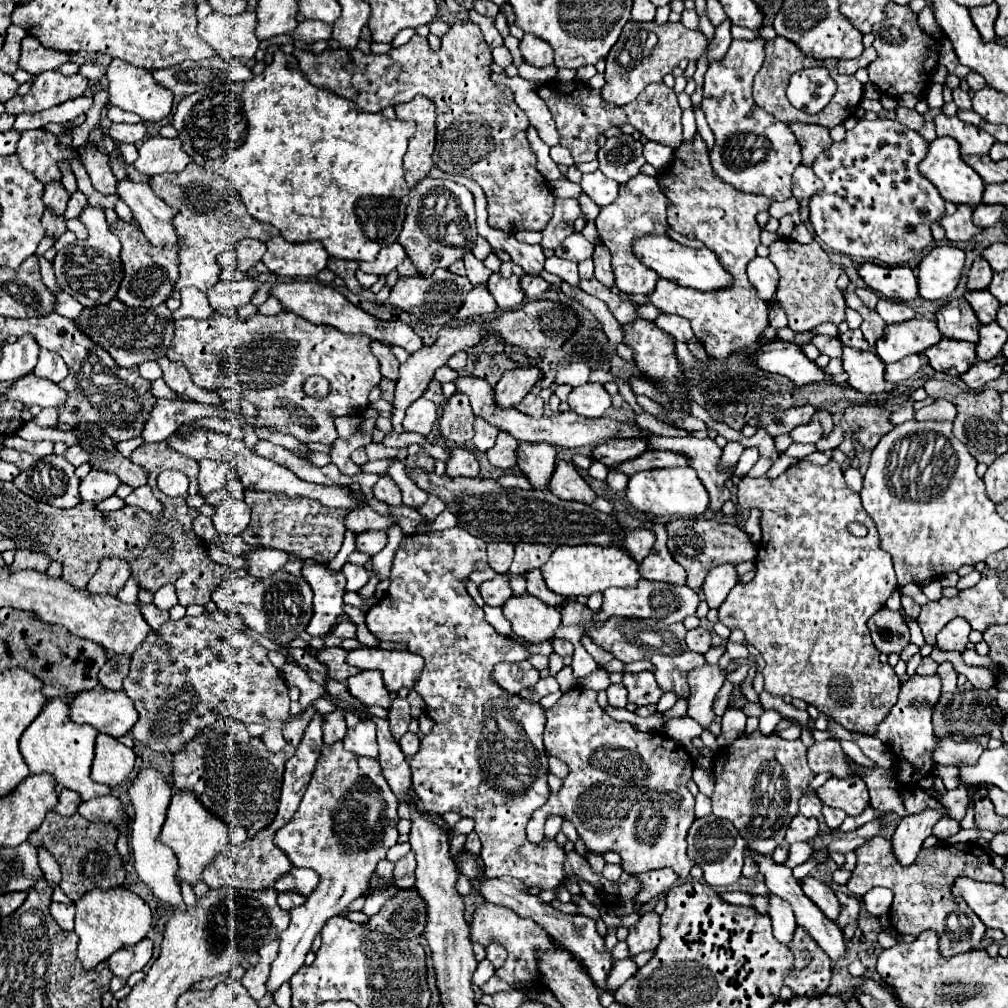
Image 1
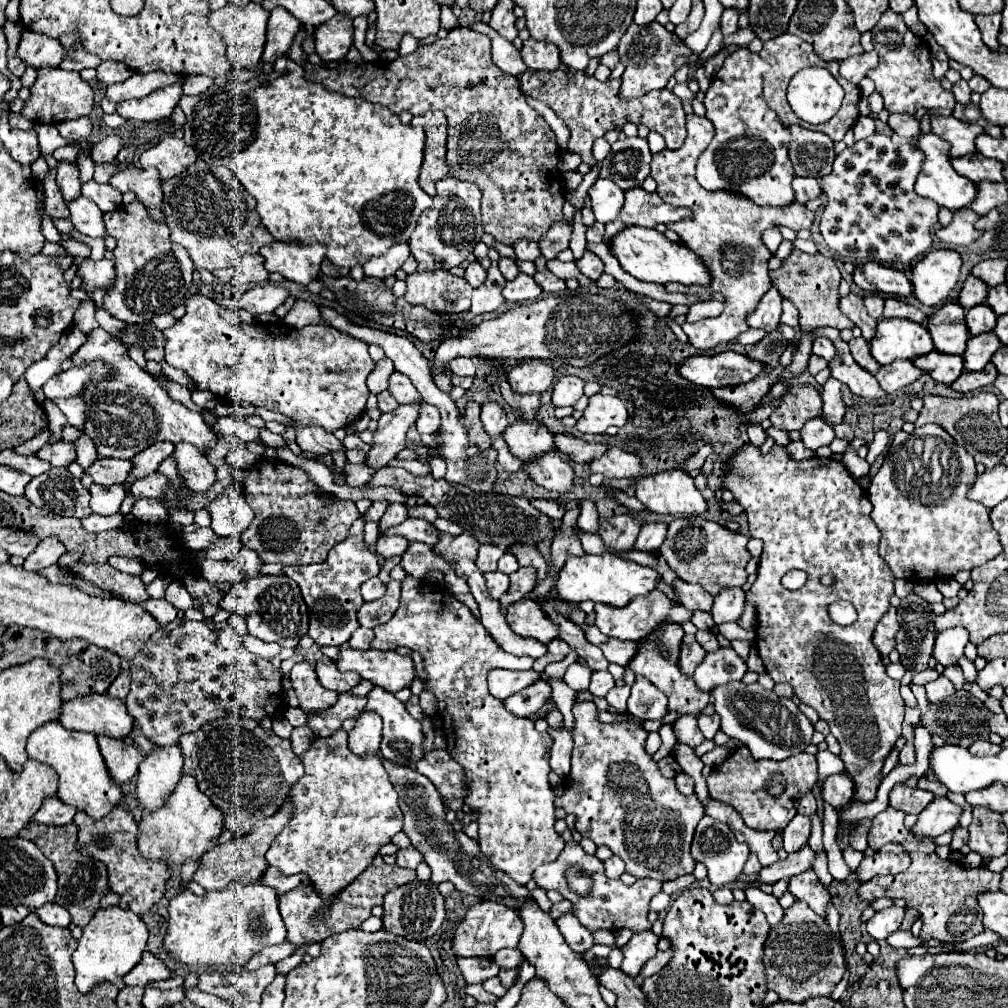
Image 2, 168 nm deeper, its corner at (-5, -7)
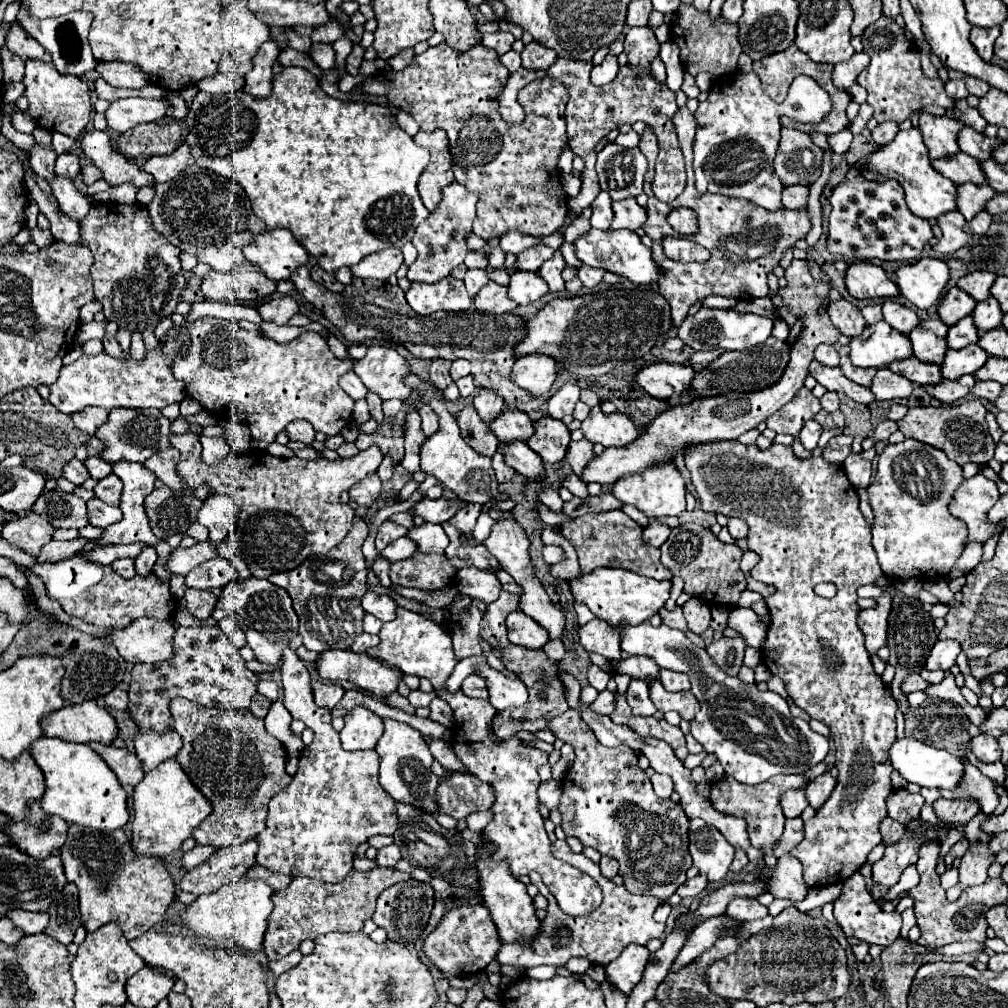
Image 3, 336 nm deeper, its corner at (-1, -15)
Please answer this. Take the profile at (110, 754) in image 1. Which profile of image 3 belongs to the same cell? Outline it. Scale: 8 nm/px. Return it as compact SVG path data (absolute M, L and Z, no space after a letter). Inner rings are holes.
M89 742L89 746L107 762L107 766L115 772L115 776L119 778L119 782L123 786L125 784L137 786L139 780L145 776L143 770L141 770L141 762L127 748L105 746L105 744L99 744L99 742Z

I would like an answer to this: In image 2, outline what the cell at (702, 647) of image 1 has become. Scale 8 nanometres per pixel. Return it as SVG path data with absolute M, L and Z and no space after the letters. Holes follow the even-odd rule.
M685 634L681 640L681 654L679 654L679 668L681 674L691 678L697 664L701 664L701 660L705 658L705 650L699 646L699 642L695 640L693 634Z

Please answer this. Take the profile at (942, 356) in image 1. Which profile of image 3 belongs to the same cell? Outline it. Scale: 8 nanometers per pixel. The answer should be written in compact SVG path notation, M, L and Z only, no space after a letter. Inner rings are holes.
M907 358L901 362L893 362L889 364L889 368L901 376L905 376L907 380L921 384L921 386L933 386L939 384L943 380L941 376L941 368L937 364L925 364L917 358Z

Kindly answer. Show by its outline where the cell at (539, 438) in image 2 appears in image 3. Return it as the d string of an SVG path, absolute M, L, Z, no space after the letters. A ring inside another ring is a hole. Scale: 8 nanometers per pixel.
M505 408L503 414L489 424L489 428L493 428L495 436L503 444L509 444L511 440L527 442L529 436L533 436L533 420L521 410Z

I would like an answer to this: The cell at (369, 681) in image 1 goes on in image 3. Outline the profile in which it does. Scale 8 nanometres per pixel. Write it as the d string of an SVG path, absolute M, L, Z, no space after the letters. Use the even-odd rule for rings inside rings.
M383 718L383 724L385 724L383 736L379 738L379 742L375 746L375 752L381 758L381 768L379 768L381 786L397 802L413 802L415 806L419 806L425 812L435 812L437 806L433 802L433 794L435 794L439 778L431 772L433 756L425 744L423 736L405 722Z

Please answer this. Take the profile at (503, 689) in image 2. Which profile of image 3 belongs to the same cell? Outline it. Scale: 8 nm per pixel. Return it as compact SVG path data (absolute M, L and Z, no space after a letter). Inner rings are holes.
M471 674L463 680L461 684L461 690L467 694L467 696L473 696L473 698L483 698L487 700L489 698L489 692L485 688L485 680L481 680L481 676L477 674Z

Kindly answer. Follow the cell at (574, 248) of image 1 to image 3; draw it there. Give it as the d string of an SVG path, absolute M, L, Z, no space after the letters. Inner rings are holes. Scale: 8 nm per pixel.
M581 266L579 270L577 270L577 276L579 276L579 280L583 282L583 286L585 288L595 288L601 280L603 280L603 270L599 270L599 268L591 268L591 266Z

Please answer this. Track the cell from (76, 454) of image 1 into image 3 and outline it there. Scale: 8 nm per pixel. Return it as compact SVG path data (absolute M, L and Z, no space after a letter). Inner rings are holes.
M111 472L109 476L105 476L105 478L101 478L99 482L97 482L97 486L93 488L93 492L95 492L95 496L97 498L101 498L103 502L107 502L107 504L111 504L111 506L119 506L119 496L121 496L121 480L117 480L117 476Z

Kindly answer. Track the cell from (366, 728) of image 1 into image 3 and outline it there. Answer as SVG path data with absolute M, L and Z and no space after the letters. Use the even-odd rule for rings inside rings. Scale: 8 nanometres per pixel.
M357 706L345 716L345 728L341 730L341 744L345 750L371 750L377 744L377 738L383 734L381 718Z

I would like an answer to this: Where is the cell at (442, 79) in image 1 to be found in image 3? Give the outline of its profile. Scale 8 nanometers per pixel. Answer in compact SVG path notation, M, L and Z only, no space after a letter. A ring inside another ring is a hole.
M441 42L439 46L433 46L427 52L415 56L413 62L411 62L411 66L407 66L401 72L393 72L389 78L385 78L385 76L369 76L369 78L365 78L361 82L361 92L367 94L367 96L383 96L383 98L387 98L389 108L399 108L399 110L411 114L417 120L417 124L419 124L421 130L443 128L447 132L447 136L449 136L449 150L451 150L451 156L453 156L453 174L455 174L455 180L459 184L463 184L465 188L469 188L469 190L473 190L473 192L479 194L477 218L473 222L473 232L479 238L483 238L483 240L501 238L509 230L519 230L519 232L525 232L525 234L535 236L535 238L545 238L545 236L551 236L555 230L559 230L559 226L563 226L565 216L567 216L567 194L560 184L557 184L557 174L559 175L561 173L555 170L557 170L557 156L561 152L561 146L567 142L567 134L565 134L565 114L563 112L565 112L565 104L567 104L567 98L569 98L569 92L567 92L567 88L563 84L559 84L557 80L551 80L551 78L541 78L541 80L531 82L529 88L525 86L523 92L521 92L521 106L525 110L525 120L521 124L509 124L499 114L499 96L503 92L503 86L507 82L507 76L509 76L509 72L505 68L501 68L501 64L499 64L499 54L493 52L491 48L485 48L483 44L475 44L473 48L469 48L465 52L459 52L459 50L451 48L447 42Z

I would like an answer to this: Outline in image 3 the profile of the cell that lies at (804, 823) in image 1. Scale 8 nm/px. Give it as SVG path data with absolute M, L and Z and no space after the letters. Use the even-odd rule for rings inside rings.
M801 818L787 820L783 836L781 836L781 844L775 848L775 856L779 858L783 854L789 854L801 842L801 836L803 836L803 820Z

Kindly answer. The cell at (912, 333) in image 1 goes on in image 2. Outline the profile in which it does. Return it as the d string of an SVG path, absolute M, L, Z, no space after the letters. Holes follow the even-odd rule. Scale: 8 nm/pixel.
M881 318L875 336L869 340L871 356L879 364L891 364L897 358L913 360L933 350L933 340L923 324L913 324L903 318Z

